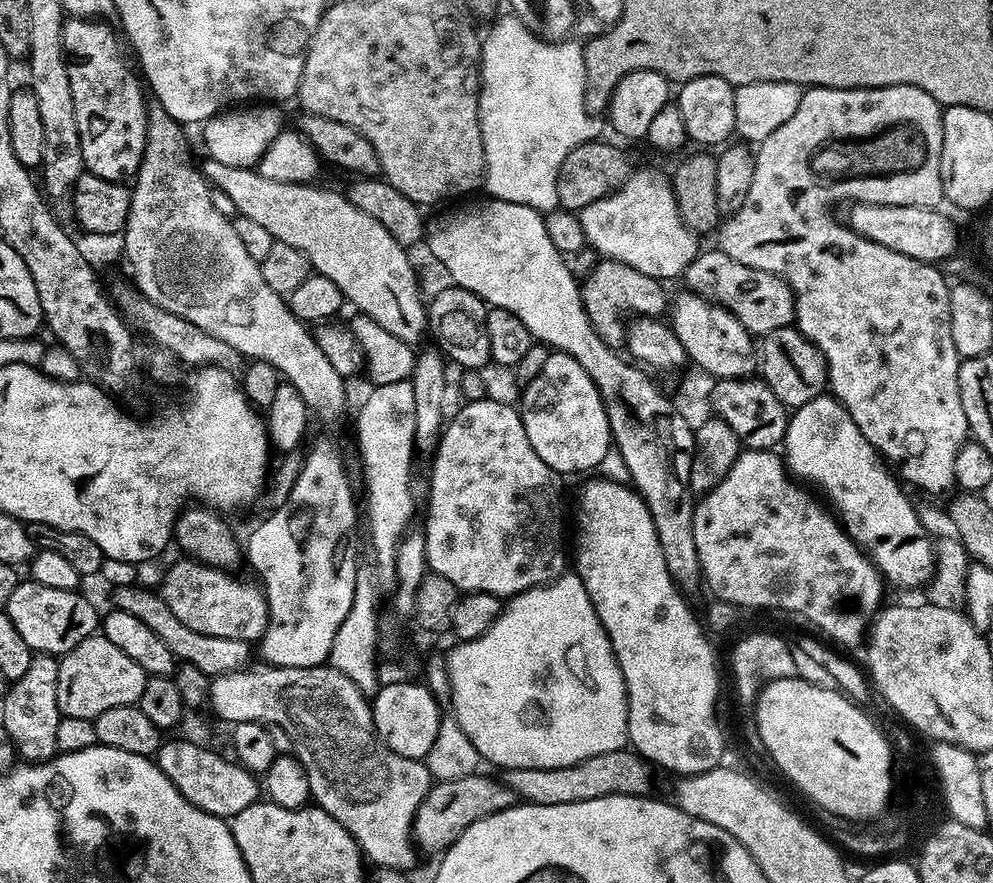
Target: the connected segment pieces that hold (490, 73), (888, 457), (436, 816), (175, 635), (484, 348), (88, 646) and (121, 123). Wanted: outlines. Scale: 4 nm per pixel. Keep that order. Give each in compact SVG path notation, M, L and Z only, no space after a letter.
M511 14L501 15L495 21L496 25L492 28L492 33L487 37L483 37L480 45L480 133L482 134L482 142L484 143L484 183L483 187L488 188L487 195L497 200L505 200L506 202L518 202L522 206L530 206L535 208L541 214L547 214L558 205L558 170L562 170L562 161L565 160L566 154L570 154L570 150L574 150L574 146L585 144L587 140L597 139L601 135L600 120L588 115L588 111L584 108L584 98L582 95L582 84L572 72L567 72L564 67L567 66L568 60L573 60L576 66L583 65L584 49L578 43L572 44L571 39L553 42L550 40L539 40L530 30L526 30L522 26L522 22L517 16Z
M886 86L885 88L818 88L809 87L803 93L798 102L798 110L794 110L794 114L788 121L782 122L782 126L778 126L778 130L774 130L774 134L770 134L770 138L759 141L758 147L755 149L756 165L754 166L754 182L750 182L750 191L746 194L746 202L739 210L730 217L727 217L721 223L718 229L718 237L720 236L719 251L725 252L730 258L734 258L734 262L742 262L742 266L750 266L754 270L766 270L770 274L780 276L792 288L792 294L796 298L796 318L795 327L799 328L800 333L806 338L810 338L810 342L814 342L814 346L818 346L818 350L822 350L822 354L826 358L826 366L828 367L828 388L831 395L836 397L836 401L845 408L850 414L850 418L854 418L854 426L858 426L858 430L862 430L862 434L872 443L877 452L889 465L896 464L895 471L898 473L901 481L913 484L916 488L921 488L924 492L929 492L932 496L940 496L943 492L951 493L956 488L956 456L960 452L961 446L969 439L968 423L966 422L966 414L962 410L962 398L958 390L958 370L962 357L958 354L958 350L954 346L954 338L950 334L950 291L949 281L944 281L944 276L939 272L936 264L927 264L921 260L914 258L906 258L906 254L898 254L898 250L890 250L886 246L878 246L878 242L870 242L870 238L859 236L852 228L840 224L832 217L832 204L840 204L843 200L848 200L852 204L893 204L894 206L922 206L923 208L936 208L941 201L944 200L944 191L942 190L942 118L944 117L942 106L934 98L930 98L930 94L926 94L926 90L918 90L914 86Z
M475 774L466 778L437 780L429 788L426 798L422 798L422 806L414 814L412 823L412 842L421 853L428 856L443 854L448 847L459 840L460 835L470 830L474 822L486 818L490 814L500 814L502 810L514 808L518 797L510 786L506 786L503 779L492 776Z
M139 586L117 587L115 607L126 610L126 614L134 614L134 618L139 618L141 622L146 622L162 642L171 650L173 657L177 661L194 666L202 670L209 678L225 675L227 672L239 672L248 663L249 641L235 640L234 638L214 638L214 634L198 634L198 630L190 630L190 626L182 626L178 618L174 618L174 610L166 606L164 597L155 591L147 592Z
M447 286L436 297L432 304L427 305L428 332L433 336L435 347L449 361L452 360L464 370L480 370L480 367L491 361L490 338L486 338L486 314L488 308L484 301L479 300L472 292L467 292L464 288Z
M102 634L87 636L78 642L78 646L74 646L74 650L59 657L59 661L58 710L61 717L95 721L102 710L114 710L114 706L127 704L139 705L140 695L149 678L134 658L122 654L122 650L118 650L118 646Z
M65 19L62 25L62 46L64 58L68 61L70 98L74 98L74 122L78 122L78 142L82 142L85 169L93 172L98 178L106 178L110 182L119 184L131 181L135 177L144 157L148 129L148 104L141 77L134 71L133 65L131 68L124 61L115 34L104 24L107 23L99 19Z

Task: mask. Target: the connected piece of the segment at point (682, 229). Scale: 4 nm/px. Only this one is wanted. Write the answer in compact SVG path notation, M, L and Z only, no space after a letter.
M637 167L629 176L628 181L616 192L606 198L598 198L598 202L590 202L578 214L582 222L584 239L601 257L617 260L626 266L634 266L638 274L646 274L650 278L661 282L669 282L675 278L683 277L684 271L694 262L698 254L696 248L697 233L691 232L682 222L678 214L678 202L672 193L669 177L652 168Z

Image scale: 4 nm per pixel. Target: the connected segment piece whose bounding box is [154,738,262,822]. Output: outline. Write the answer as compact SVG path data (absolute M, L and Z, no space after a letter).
M177 738L165 739L156 752L154 764L162 770L162 774L166 774L167 783L172 785L181 800L206 814L214 814L222 822L228 822L233 816L242 814L246 806L261 799L262 784L235 759L227 760L214 749L212 746L196 746Z

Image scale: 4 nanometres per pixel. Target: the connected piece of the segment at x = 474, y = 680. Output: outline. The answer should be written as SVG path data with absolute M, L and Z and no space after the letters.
M565 571L557 580L551 580L547 586L532 588L529 592L520 592L511 597L501 607L500 617L482 634L473 640L466 640L455 645L446 652L447 670L449 674L452 704L450 711L456 716L458 726L465 731L467 738L474 744L481 761L497 764L500 770L506 768L557 768L558 766L574 766L586 758L594 758L594 754L610 754L610 750L628 748L628 691L622 678L620 663L612 649L610 638L590 602L590 594L586 594L586 586L575 571Z

